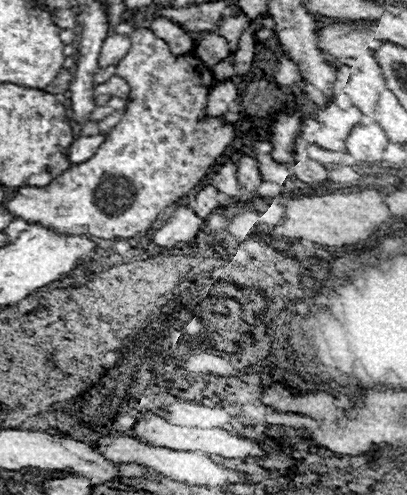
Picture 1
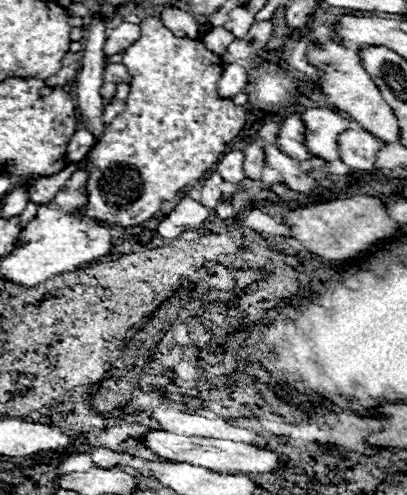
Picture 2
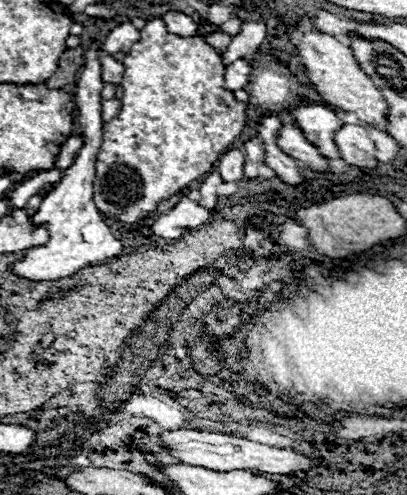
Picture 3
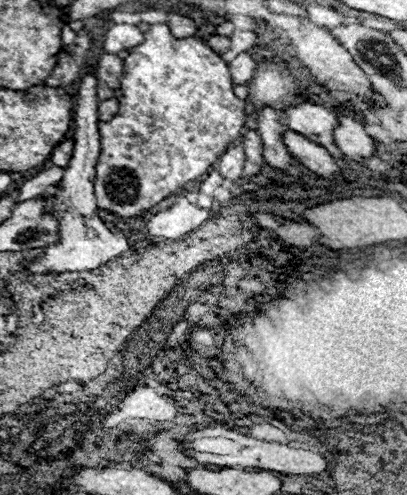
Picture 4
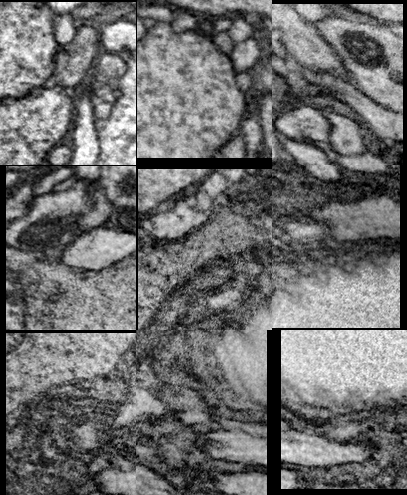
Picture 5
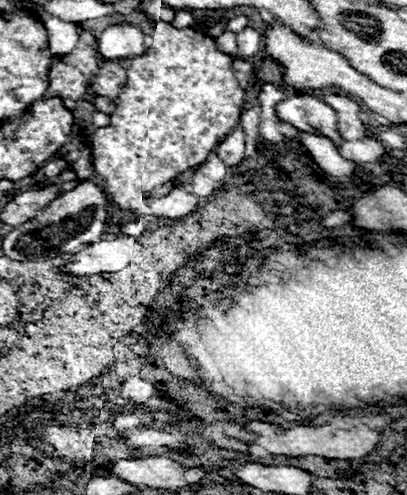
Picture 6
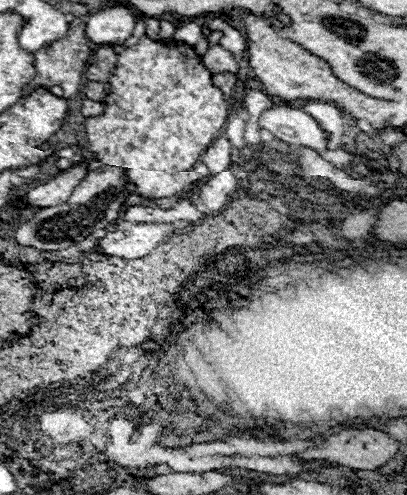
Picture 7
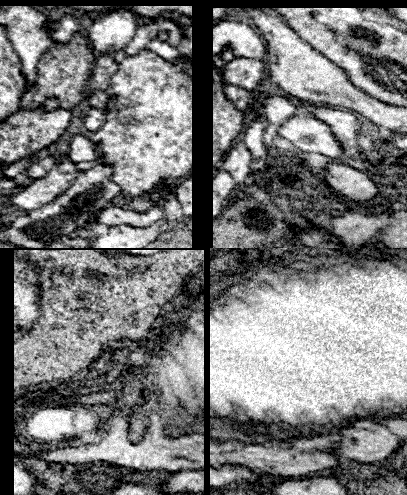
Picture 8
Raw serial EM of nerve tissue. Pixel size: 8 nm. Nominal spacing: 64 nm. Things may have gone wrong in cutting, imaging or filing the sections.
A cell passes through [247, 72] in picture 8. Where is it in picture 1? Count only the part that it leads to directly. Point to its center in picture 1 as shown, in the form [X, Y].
[213, 49]

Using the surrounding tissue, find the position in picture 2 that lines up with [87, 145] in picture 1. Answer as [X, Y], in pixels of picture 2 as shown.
[94, 135]

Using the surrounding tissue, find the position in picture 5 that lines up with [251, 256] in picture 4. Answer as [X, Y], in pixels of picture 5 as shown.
[253, 259]

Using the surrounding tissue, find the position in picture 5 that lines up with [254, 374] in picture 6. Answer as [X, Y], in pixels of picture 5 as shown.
[248, 384]

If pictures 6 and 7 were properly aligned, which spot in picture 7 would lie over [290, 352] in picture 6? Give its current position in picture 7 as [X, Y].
[301, 365]

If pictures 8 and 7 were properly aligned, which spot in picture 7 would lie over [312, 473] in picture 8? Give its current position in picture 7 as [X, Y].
[318, 475]

